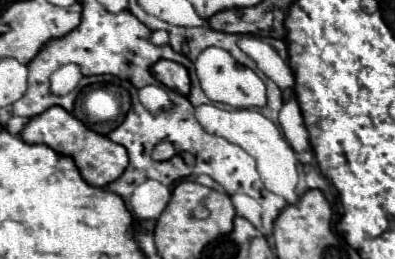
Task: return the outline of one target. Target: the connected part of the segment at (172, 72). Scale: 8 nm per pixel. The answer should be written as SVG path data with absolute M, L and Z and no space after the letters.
M158 60L154 62L154 66L150 68L152 76L162 82L164 86L172 88L172 90L178 90L180 94L188 96L188 90L190 90L190 78L188 78L188 70L172 60Z

